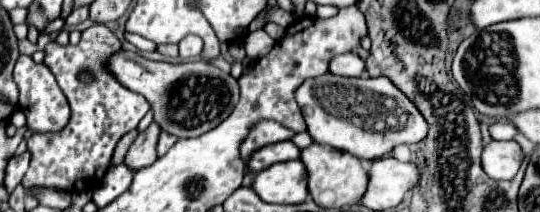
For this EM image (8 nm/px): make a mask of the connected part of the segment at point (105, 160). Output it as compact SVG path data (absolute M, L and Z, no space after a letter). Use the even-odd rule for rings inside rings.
M93 24L93 26L84 30L81 33L79 44L75 44L75 46L73 44L61 46L55 40L45 46L45 60L43 60L43 64L57 78L63 94L67 96L67 100L71 104L73 114L71 114L71 120L65 126L65 130L61 130L57 134L33 134L27 140L27 152L31 154L31 164L29 164L29 170L27 170L27 174L25 174L23 182L21 182L25 188L29 188L29 186L55 186L55 188L63 188L63 190L69 190L69 192L71 190L79 190L79 188L95 190L95 186L99 186L99 182L103 180L103 174L109 168L115 144L121 140L123 134L135 130L139 120L149 112L149 102L143 96L133 94L131 90L121 86L103 68L101 58L107 58L107 56L111 56L117 50L121 50L121 42L117 40L117 36L105 24ZM83 72L93 74L93 80L91 82L83 82L79 78Z

